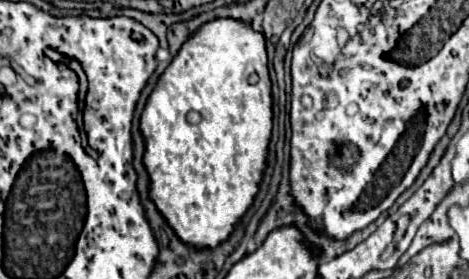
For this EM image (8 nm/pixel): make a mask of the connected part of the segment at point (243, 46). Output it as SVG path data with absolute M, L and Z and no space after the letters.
M213 18L197 28L159 76L141 114L141 134L147 142L143 162L151 176L151 200L185 244L215 248L235 230L259 192L273 128L271 118L265 34L235 18Z

